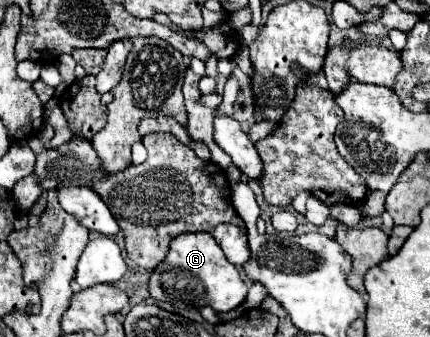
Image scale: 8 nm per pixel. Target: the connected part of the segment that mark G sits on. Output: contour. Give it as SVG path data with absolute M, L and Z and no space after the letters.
M207 232L179 234L171 242L171 250L149 280L149 292L159 302L171 302L175 308L201 308L211 306L215 312L229 312L245 302L249 288L245 286L239 270L225 258L215 238Z

